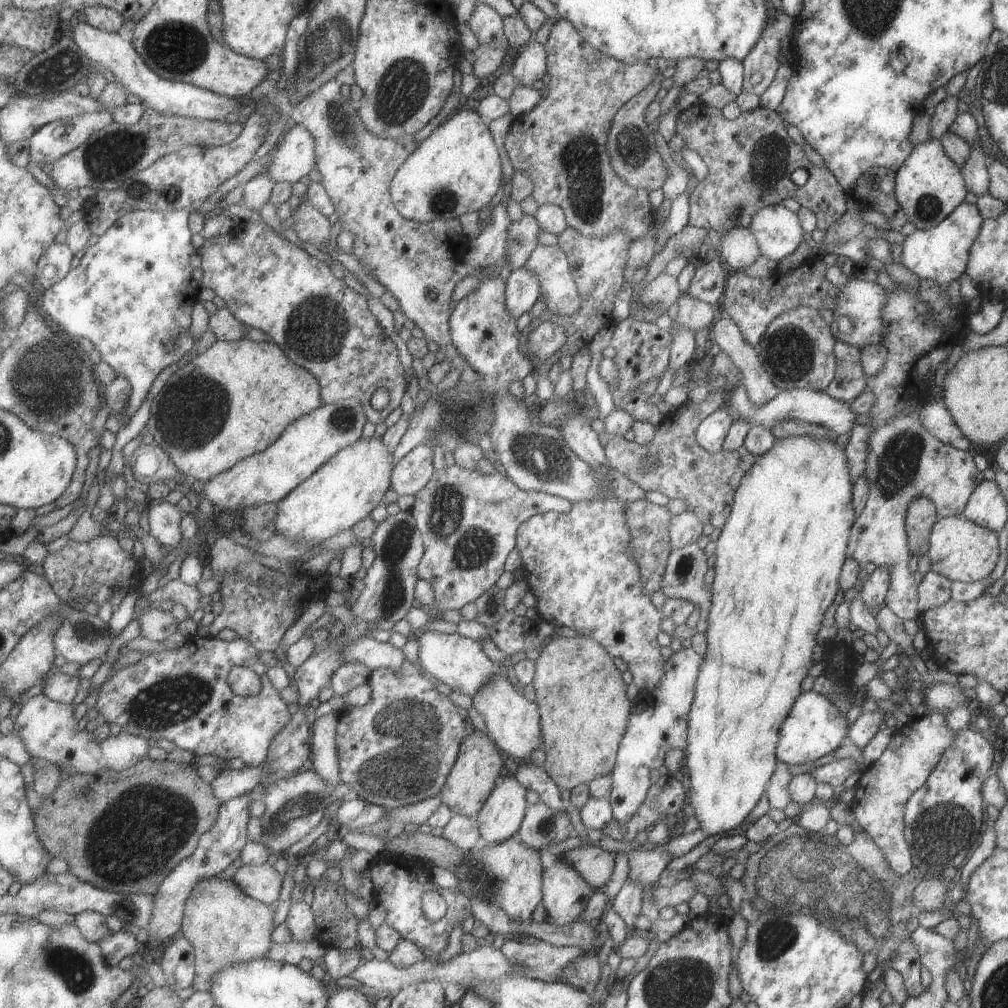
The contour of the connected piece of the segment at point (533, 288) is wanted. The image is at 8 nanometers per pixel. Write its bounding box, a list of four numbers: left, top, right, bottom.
[507,266,543,319]

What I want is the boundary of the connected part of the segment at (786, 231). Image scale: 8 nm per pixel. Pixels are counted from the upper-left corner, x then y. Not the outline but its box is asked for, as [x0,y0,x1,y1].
[748,204,804,262]

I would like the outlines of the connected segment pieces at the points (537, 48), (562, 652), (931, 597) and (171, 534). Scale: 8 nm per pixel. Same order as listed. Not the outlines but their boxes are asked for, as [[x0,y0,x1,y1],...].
[[511,39,548,86],[534,636,631,791],[917,571,950,614],[147,501,184,548]]

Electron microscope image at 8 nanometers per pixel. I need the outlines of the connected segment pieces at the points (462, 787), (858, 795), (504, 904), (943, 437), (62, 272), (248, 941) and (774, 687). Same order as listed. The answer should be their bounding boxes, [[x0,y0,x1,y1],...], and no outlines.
[[441,730,505,816],[850,712,953,876],[453,836,543,922],[919,400,972,451],[36,242,76,291],[182,876,275,992],[683,436,855,836]]

